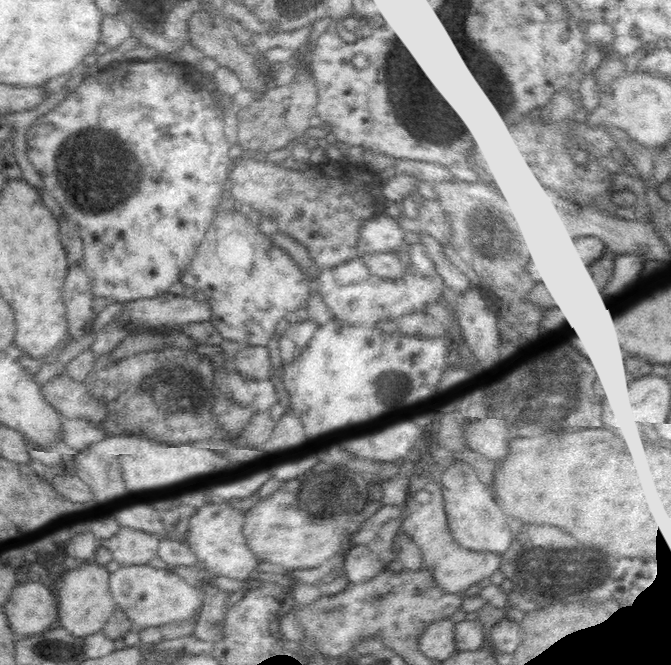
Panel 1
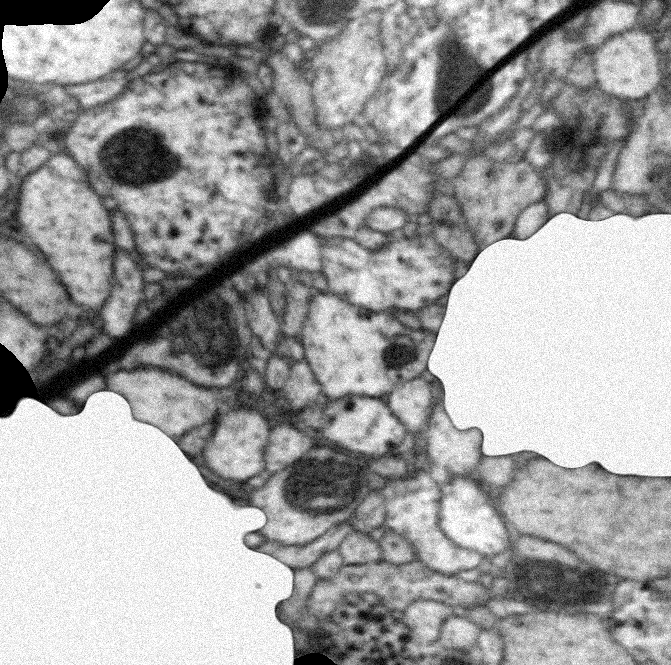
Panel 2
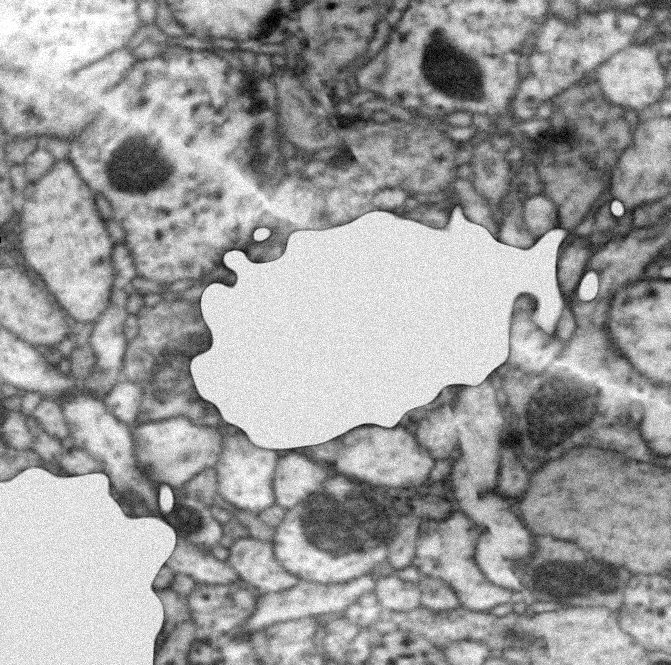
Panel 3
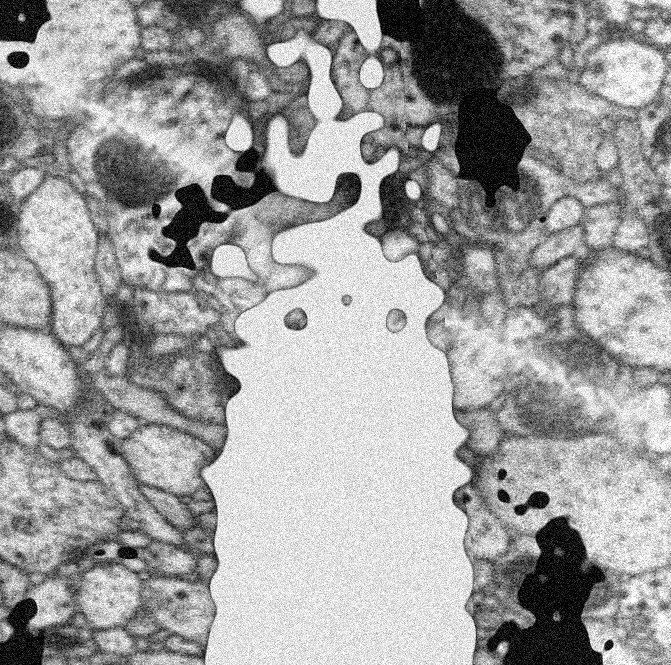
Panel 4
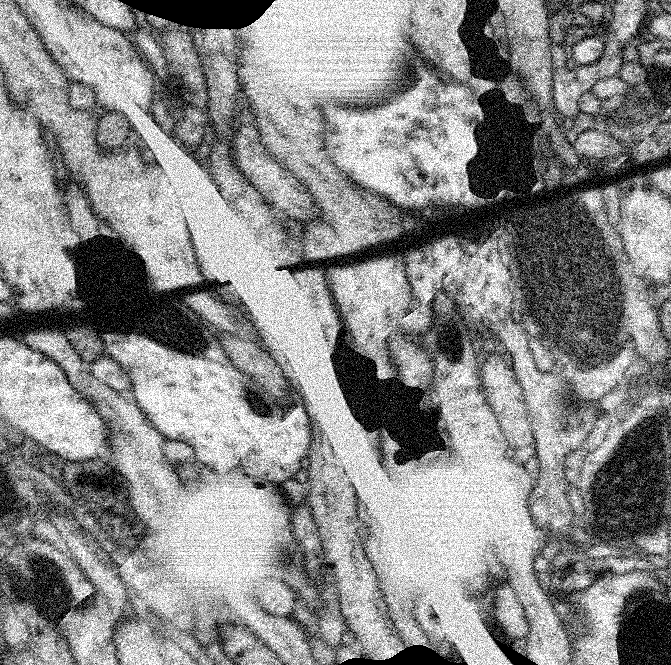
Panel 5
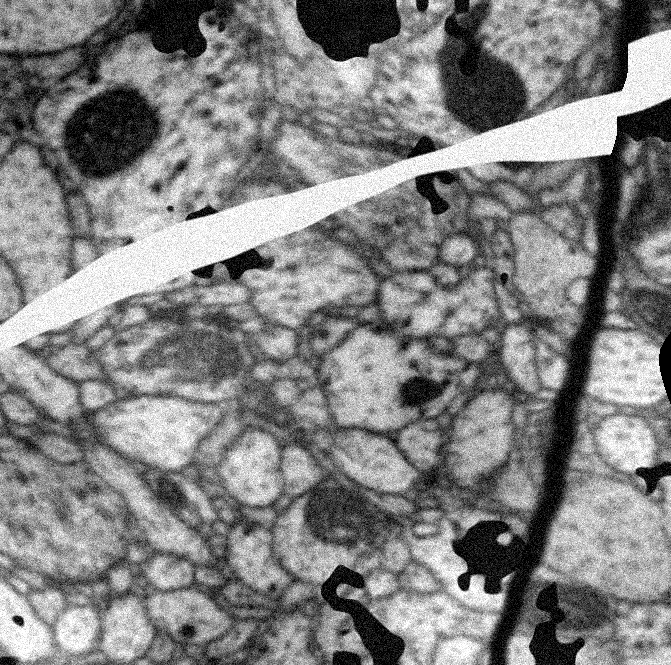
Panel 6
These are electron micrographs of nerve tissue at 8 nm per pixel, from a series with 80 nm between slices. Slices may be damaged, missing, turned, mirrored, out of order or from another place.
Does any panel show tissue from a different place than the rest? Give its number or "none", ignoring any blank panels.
5

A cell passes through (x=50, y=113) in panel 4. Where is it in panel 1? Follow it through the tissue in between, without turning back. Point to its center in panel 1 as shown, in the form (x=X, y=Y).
(x=9, y=100)

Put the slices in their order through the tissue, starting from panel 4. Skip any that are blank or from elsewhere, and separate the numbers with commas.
4, 1, 6, 2, 3

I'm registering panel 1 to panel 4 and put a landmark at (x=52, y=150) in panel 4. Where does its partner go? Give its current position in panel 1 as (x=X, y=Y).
(x=12, y=153)

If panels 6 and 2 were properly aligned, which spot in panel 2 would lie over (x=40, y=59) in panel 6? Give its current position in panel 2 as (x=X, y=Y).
(x=70, y=90)

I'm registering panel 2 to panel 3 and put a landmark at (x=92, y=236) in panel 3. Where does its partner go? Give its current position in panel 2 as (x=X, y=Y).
(x=94, y=215)

